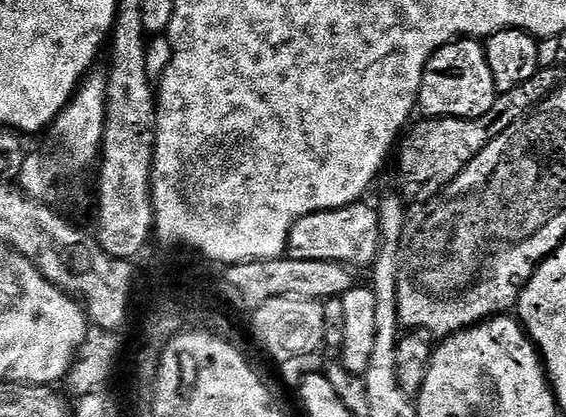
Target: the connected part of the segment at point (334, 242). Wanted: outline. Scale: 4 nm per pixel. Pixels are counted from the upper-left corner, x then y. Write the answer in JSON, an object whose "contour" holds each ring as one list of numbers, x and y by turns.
{"contour":[[364,203,346,205,343,209,326,209,323,213,314,213,302,217,291,228,287,240,287,253,293,259,312,261,336,261,342,265,360,267,374,266,375,256,379,250,379,214]]}

